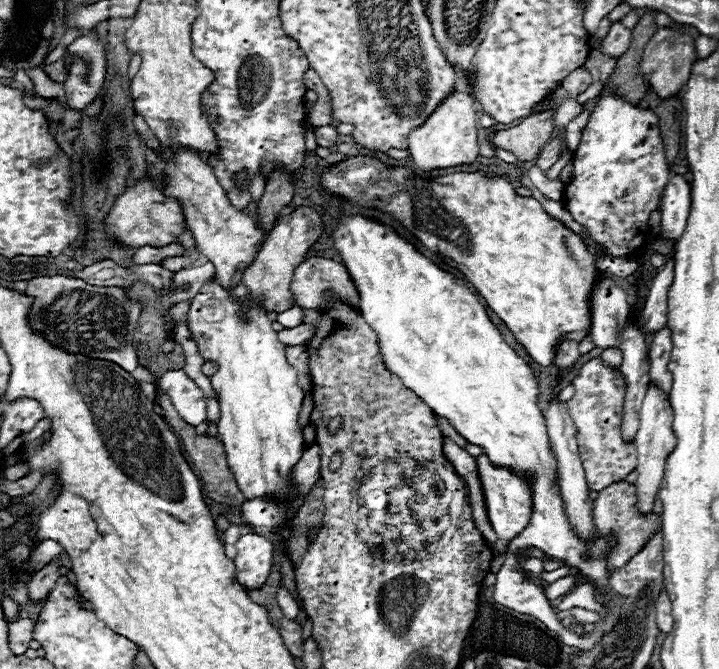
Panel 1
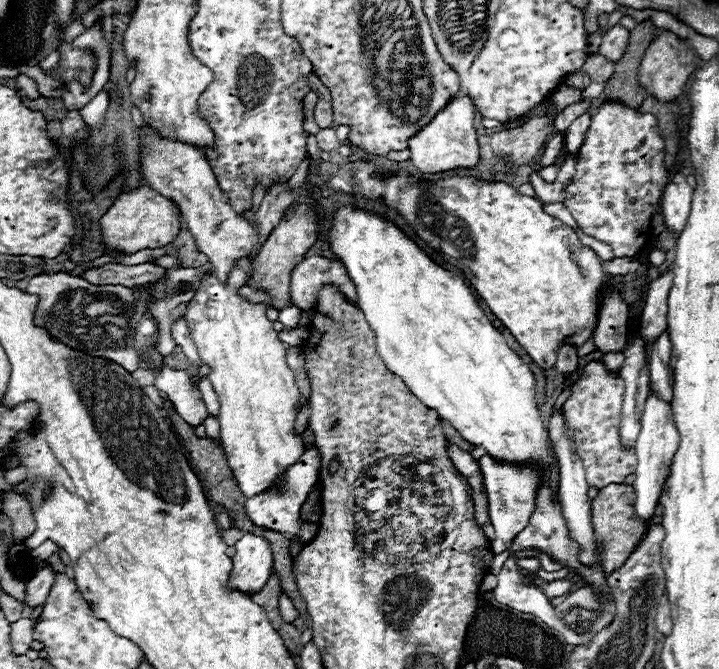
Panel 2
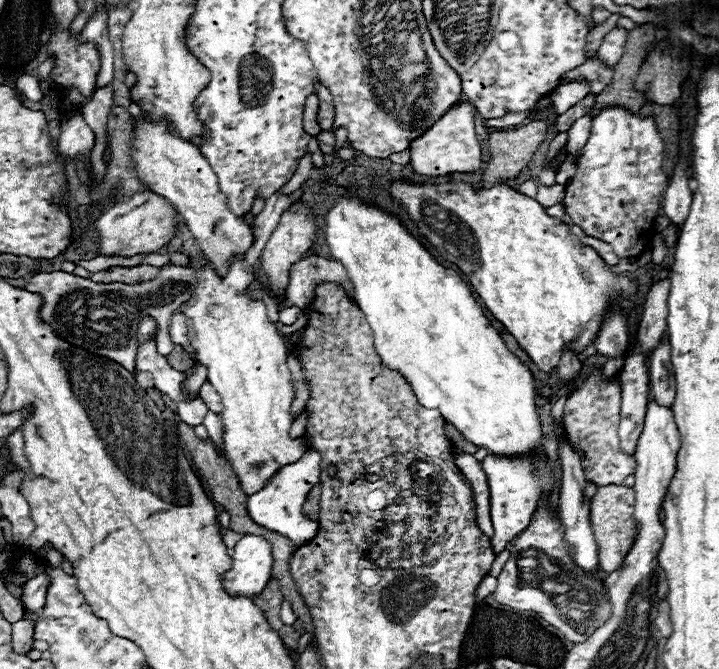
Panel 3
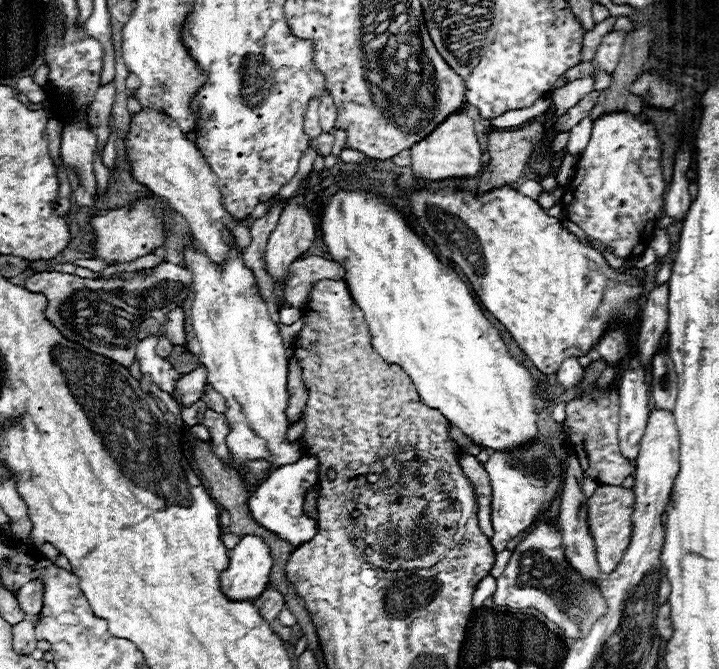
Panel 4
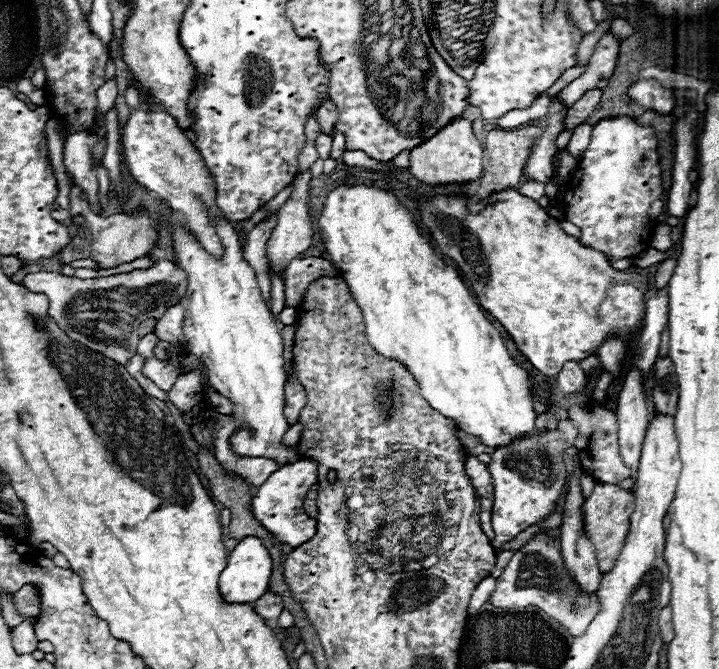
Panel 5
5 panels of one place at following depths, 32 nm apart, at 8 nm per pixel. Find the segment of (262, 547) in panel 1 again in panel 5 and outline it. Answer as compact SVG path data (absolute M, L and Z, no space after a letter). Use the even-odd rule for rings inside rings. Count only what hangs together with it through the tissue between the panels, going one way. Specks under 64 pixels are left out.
M248 536L244 540L240 540L238 546L230 552L228 564L220 574L218 590L220 590L220 596L228 604L252 604L258 598L262 598L264 592L268 590L270 576L272 576L272 558L268 556L268 550L264 548L260 538Z

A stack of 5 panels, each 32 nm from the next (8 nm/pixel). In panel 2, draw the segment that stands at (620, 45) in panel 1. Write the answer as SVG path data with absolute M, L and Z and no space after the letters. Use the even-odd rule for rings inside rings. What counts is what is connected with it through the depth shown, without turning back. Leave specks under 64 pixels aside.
M616 24L612 30L608 30L604 34L604 40L602 40L602 46L600 46L600 54L606 58L606 60L612 60L612 62L618 62L628 46L628 38L630 38L630 30L622 28L620 24Z

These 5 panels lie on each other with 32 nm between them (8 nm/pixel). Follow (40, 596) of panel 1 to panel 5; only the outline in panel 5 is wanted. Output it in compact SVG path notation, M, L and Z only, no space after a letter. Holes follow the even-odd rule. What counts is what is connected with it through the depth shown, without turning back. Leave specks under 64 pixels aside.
M24 586L22 590L14 592L12 600L16 612L22 614L24 618L36 618L40 614L40 598L32 586Z

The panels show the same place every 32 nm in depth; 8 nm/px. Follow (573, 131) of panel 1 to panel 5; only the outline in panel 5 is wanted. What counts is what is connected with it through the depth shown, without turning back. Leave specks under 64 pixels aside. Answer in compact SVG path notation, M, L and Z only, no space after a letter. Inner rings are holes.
M588 122L580 124L580 126L574 130L574 134L572 134L570 142L568 142L568 152L570 152L574 158L580 158L580 156L584 154L584 150L588 148L590 132L592 132L592 126L590 126Z

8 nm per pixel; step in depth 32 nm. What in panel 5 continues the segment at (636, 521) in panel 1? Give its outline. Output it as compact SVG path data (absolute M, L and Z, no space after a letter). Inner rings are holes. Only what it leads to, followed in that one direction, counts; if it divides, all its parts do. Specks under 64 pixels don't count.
M598 482L592 490L592 494L584 500L582 504L582 512L584 512L584 532L590 538L590 542L596 548L596 562L600 572L608 572L608 568L612 568L612 564L616 562L616 556L626 540L628 528L630 528L630 514L634 512L634 494L620 490L614 484L602 484Z

